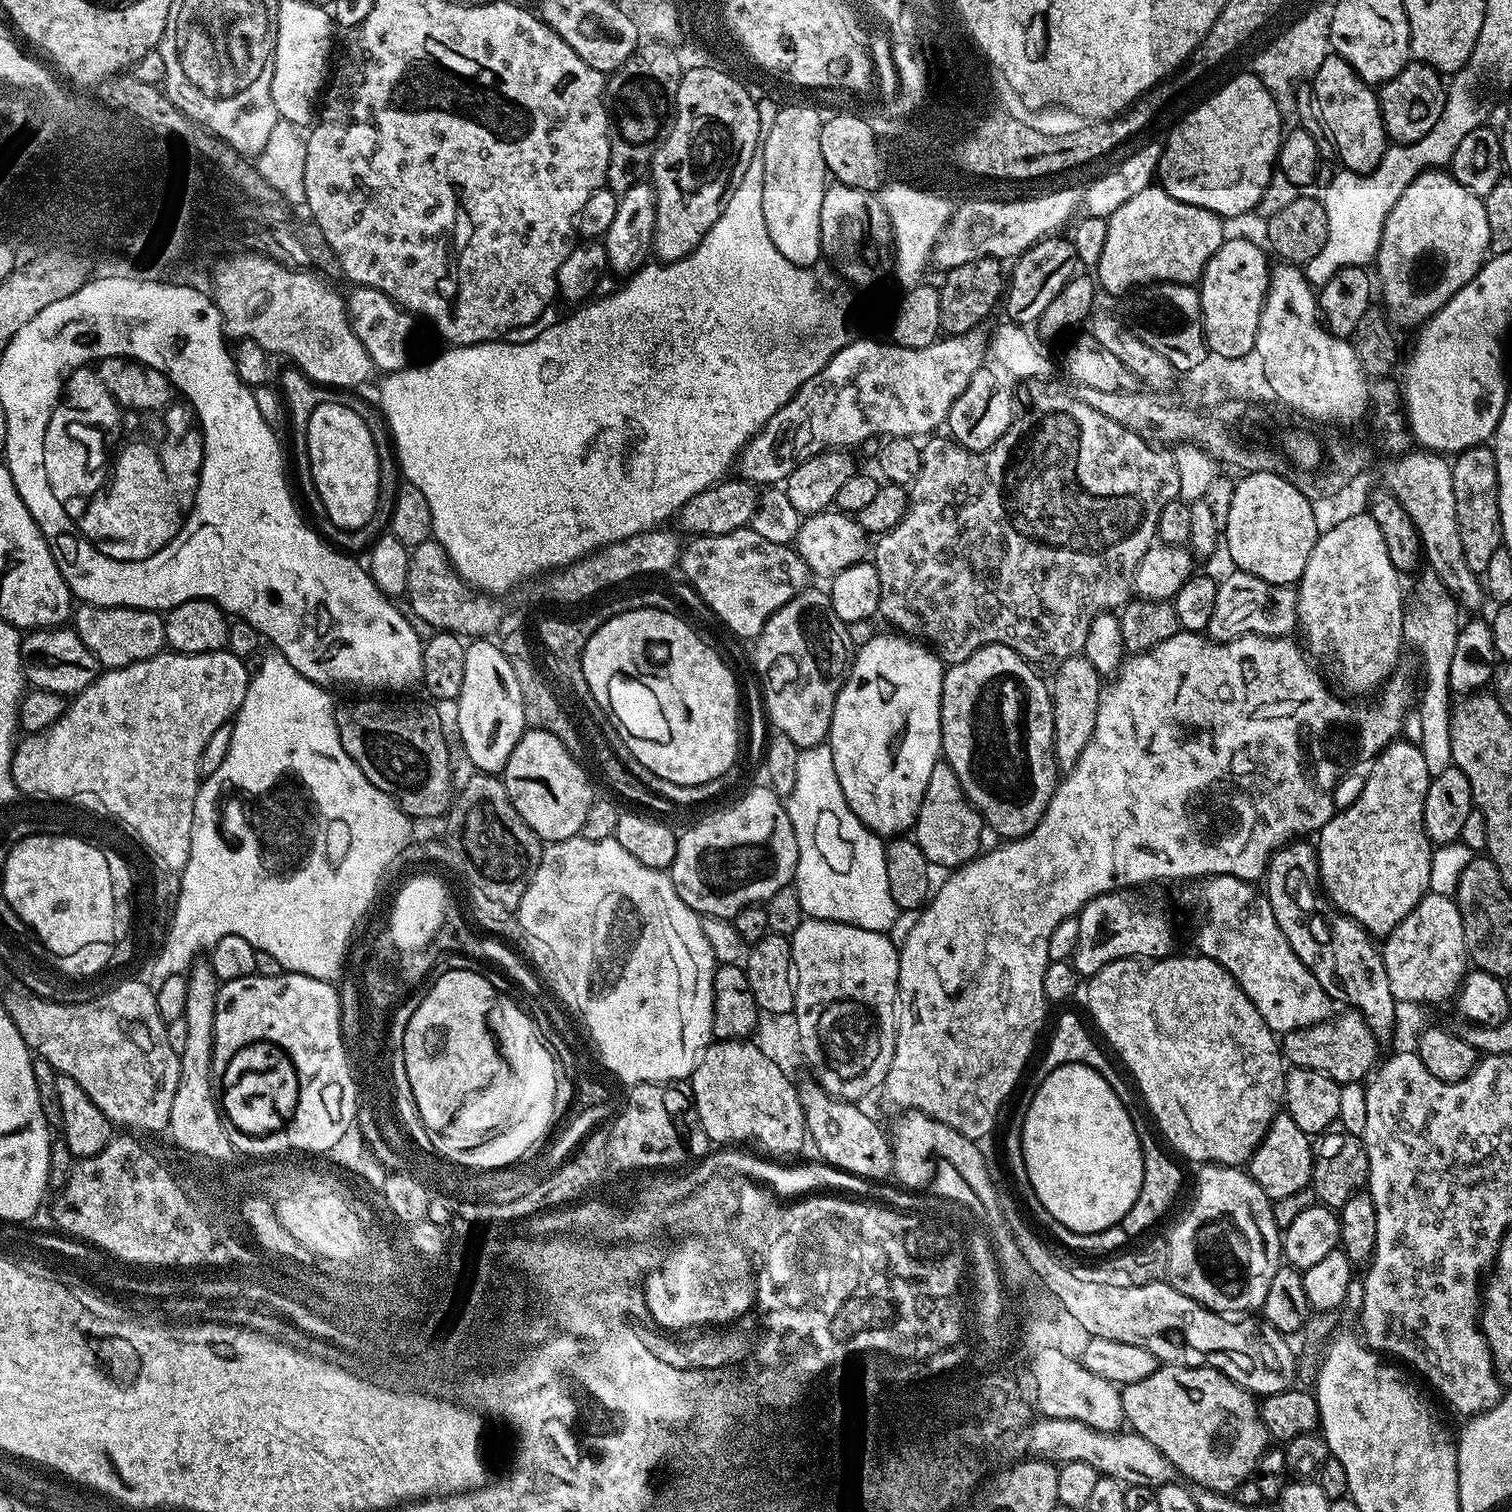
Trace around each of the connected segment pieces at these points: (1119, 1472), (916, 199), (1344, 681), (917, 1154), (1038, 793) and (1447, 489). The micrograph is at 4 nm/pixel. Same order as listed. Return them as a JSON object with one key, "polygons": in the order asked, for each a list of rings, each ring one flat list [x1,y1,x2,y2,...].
{"polygons":[[[1036,1418,1026,1429,1028,1448,1033,1457,1044,1462,1086,1462,1094,1466,1101,1476,1113,1476,1122,1481,1125,1486,1129,1484,1145,1484,1147,1488,1161,1488,1163,1484,1171,1484,1177,1479,1175,1466,1154,1446,1146,1442,1137,1432,1131,1430,1121,1431,1119,1434,1105,1434,1087,1428,1077,1420,1066,1418]],[[888,182,879,189,878,195,891,225,891,240,894,245,894,276,911,286,921,279,924,267,929,267,932,247,940,237,940,231,947,226,954,211,951,199,936,192,916,189,901,182]],[[1367,511,1356,512,1353,516,1348,516,1345,520,1340,520,1333,528,1325,527,1321,531,1320,537,1316,539,1314,550,1310,550,1310,562,1306,562,1306,570,1302,574,1298,585,1298,591,1296,593,1296,597,1298,598,1296,618,1298,621,1299,635,1304,635,1304,644,1308,647,1306,649,1307,655,1315,663,1316,660,1320,663,1318,668,1322,673,1323,679,1333,689,1336,687,1337,690,1335,689,1335,691,1337,693,1343,694,1348,698,1364,696,1367,692,1372,691,1372,693,1375,693,1377,689,1387,684,1393,673,1397,671,1396,663,1400,660,1400,646,1402,647,1405,643,1403,636,1403,612,1406,603,1406,588,1404,590,1403,586,1400,585,1400,580,1402,580,1401,573,1397,572,1394,562,1390,562,1390,554,1386,550,1386,538,1382,538,1382,530,1378,530,1378,522,1374,522,1374,518]],[[904,1110,890,1127,890,1143,892,1145,892,1170,895,1179,900,1179,905,1189,920,1190,933,1183,937,1162,945,1160,952,1165,956,1174,966,1180,970,1189,976,1193,988,1210,996,1204,996,1188,992,1185,992,1172,980,1153,981,1145,969,1136,963,1136,958,1130,938,1122,933,1116,921,1112]],[[987,644,982,646,970,658,962,662,951,665,944,673,942,682,942,698,940,699,940,747,942,749,943,759,948,761,948,765,954,770,962,790,967,794,968,801,976,807,981,816,984,817,984,823,989,829,992,828,1000,835,1000,838,1019,838,1028,836,1036,829,1038,822,1044,817,1044,812,1048,808,1048,803,1056,790,1058,783,1058,765,1056,755,1054,754,1054,714,1052,713,1052,693,1049,685,1039,676,1033,665,1027,660,1023,660,1017,652,1005,644]],[[1409,450,1402,456,1389,459,1387,463,1383,487,1392,492,1394,498,1402,502,1402,510,1410,514,1420,535,1422,556,1427,567,1438,574,1461,609,1478,607,1486,600,1486,589,1481,577,1470,570,1470,562,1466,562,1466,550,1462,550,1451,463,1443,455,1427,450]]]}

